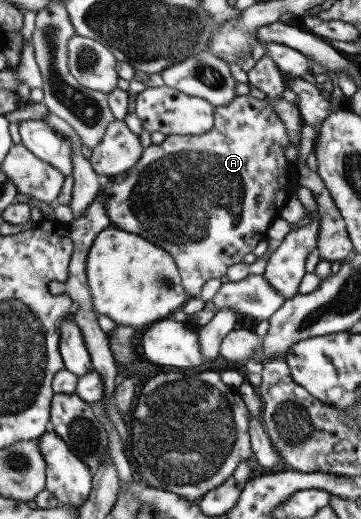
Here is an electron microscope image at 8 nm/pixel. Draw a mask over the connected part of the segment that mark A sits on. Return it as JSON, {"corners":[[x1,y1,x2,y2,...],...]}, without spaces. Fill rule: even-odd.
{"corners":[[236,96,236,98,225,106,214,107,213,126,209,132,203,134,171,134,166,136,159,144,150,143,142,151,139,161,130,170,117,175,109,175,103,178,101,185,101,196,103,196,103,208,107,212,107,218,111,225,117,230,125,230,131,234,139,234,147,242,152,242,155,246,161,247,167,254,171,255,173,262,180,276,184,292,190,297,199,296,201,287,210,278,220,278,225,275,228,266,242,262,243,256,249,254,253,247,265,237,265,230,270,221,278,217,278,213,283,208,285,201,291,195,291,191,296,189,297,174,293,163,287,162,283,156,284,148,289,143,287,130,282,120,275,114,272,106,265,99,257,100,253,96]]}

